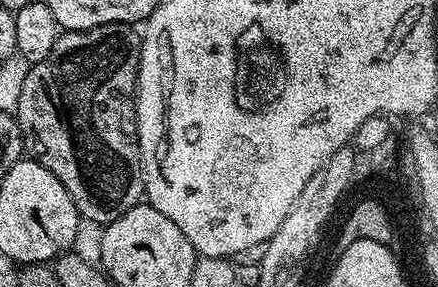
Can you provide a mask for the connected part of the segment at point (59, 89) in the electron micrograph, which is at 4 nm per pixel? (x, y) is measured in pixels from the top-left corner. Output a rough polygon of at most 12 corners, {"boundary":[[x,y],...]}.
{"boundary":[[129,23],[31,66],[25,154],[99,225],[144,195]]}

